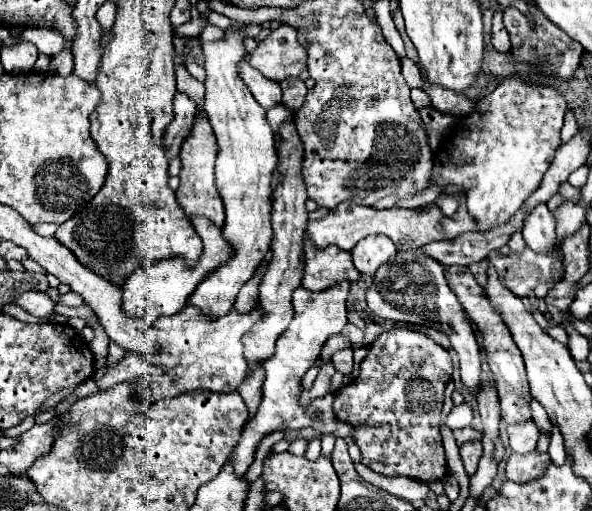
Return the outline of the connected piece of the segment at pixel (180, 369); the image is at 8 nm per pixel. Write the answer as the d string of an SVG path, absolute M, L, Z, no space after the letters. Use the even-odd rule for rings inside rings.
M185 306L181 312L161 316L153 324L157 342L157 354L141 356L127 352L125 358L107 368L107 374L97 382L99 390L107 390L117 382L135 382L139 376L149 376L149 386L139 386L141 396L149 400L161 400L161 396L177 396L177 392L191 390L215 390L215 392L237 392L243 378L251 372L249 360L243 356L243 336L253 328L255 322L263 320L265 310L253 306L251 312L237 312L235 308L219 318L205 316L195 306Z

